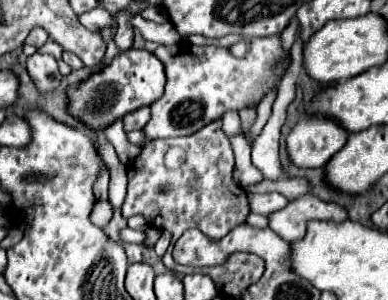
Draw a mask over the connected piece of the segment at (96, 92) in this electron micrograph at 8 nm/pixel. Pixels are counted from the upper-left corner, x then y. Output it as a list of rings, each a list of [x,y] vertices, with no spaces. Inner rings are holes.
[[[128,49],[122,51],[106,69],[90,75],[84,83],[70,89],[70,113],[80,119],[84,125],[90,125],[94,131],[104,129],[114,119],[124,117],[126,113],[152,105],[164,93],[166,73],[160,59],[146,49]]]

